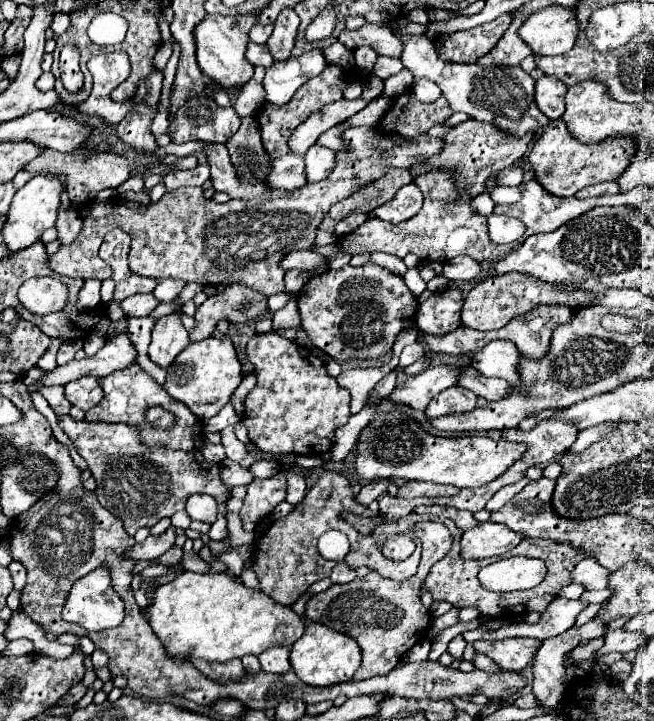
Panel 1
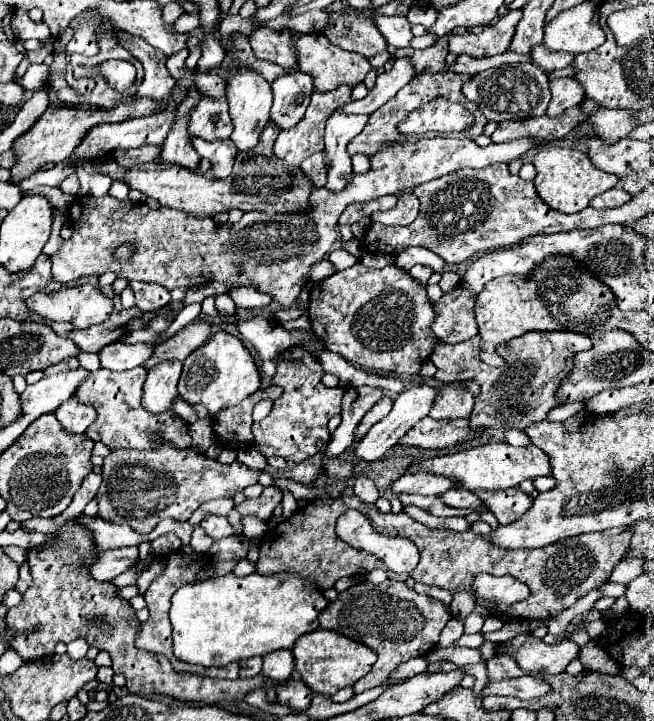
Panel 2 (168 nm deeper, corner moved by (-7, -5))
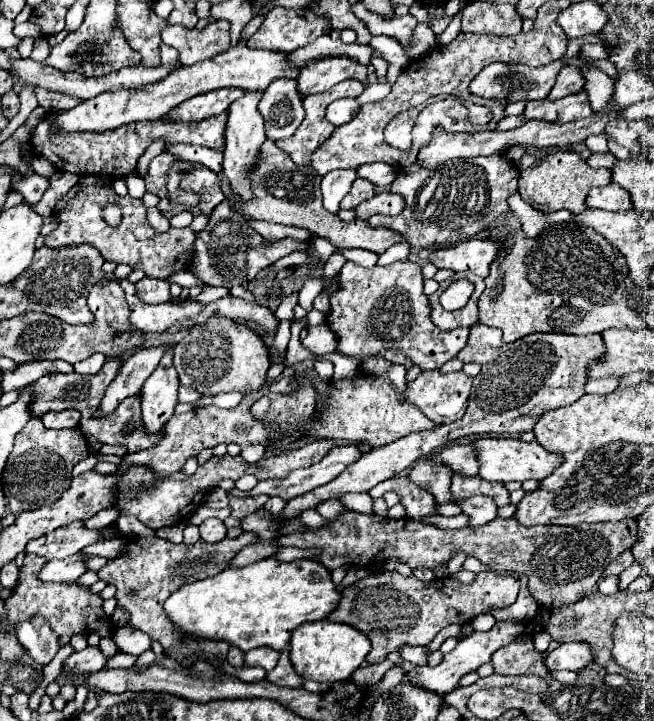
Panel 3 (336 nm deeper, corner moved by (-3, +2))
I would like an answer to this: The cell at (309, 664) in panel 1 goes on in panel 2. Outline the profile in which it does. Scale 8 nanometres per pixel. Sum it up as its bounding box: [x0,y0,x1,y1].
[292,628,376,696]

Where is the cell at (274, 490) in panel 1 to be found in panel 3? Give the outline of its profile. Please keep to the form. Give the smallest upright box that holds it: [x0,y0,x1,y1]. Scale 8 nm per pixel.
[230,495,268,517]

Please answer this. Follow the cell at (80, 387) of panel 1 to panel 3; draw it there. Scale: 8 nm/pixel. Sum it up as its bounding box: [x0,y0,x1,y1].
[42,409,80,429]

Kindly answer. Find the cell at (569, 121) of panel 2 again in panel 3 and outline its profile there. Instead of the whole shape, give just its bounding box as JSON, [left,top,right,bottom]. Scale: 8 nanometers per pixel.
[524,91,592,123]

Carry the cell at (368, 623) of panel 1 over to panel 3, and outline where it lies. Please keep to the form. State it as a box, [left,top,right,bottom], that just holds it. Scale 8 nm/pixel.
[328,571,520,665]

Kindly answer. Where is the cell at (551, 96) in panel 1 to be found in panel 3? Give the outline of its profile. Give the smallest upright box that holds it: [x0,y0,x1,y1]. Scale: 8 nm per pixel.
[550,65,584,99]

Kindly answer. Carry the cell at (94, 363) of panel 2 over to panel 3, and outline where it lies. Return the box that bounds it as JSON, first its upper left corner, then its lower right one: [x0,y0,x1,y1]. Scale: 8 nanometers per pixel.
[73,353,106,374]

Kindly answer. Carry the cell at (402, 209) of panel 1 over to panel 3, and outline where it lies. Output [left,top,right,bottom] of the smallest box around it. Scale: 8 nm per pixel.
[354,193,404,219]

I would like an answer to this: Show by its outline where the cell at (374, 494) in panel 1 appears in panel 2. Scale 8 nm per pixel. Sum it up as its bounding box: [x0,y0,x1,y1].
[390,472,460,494]

